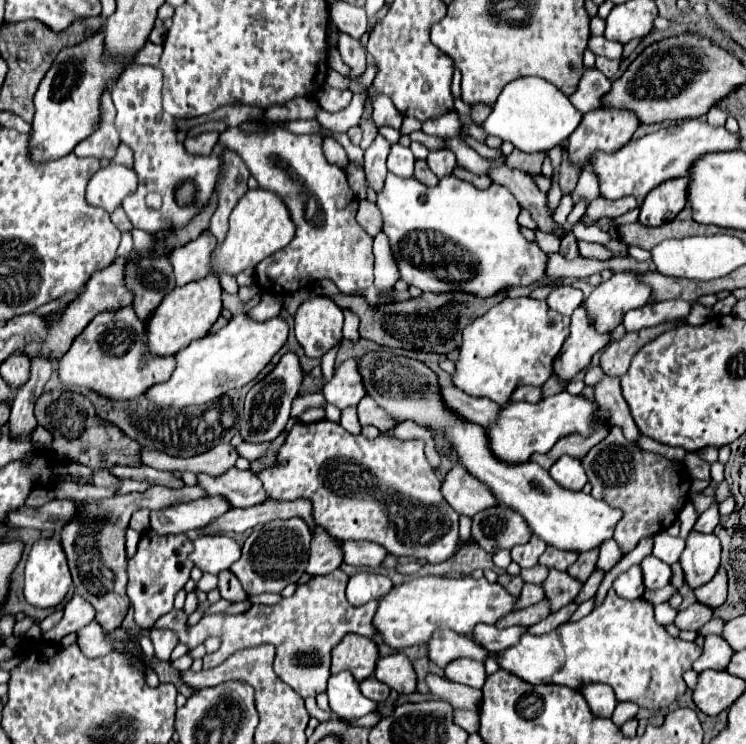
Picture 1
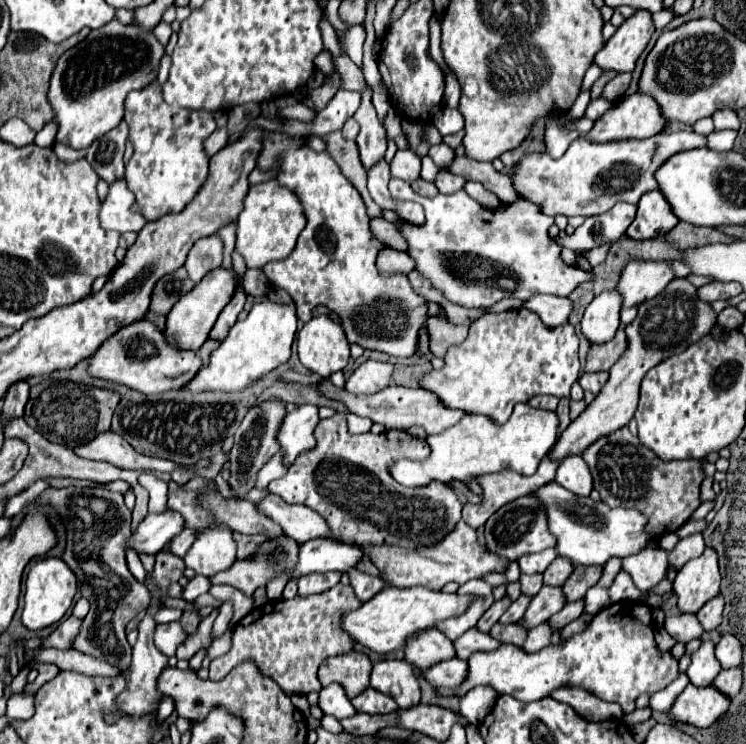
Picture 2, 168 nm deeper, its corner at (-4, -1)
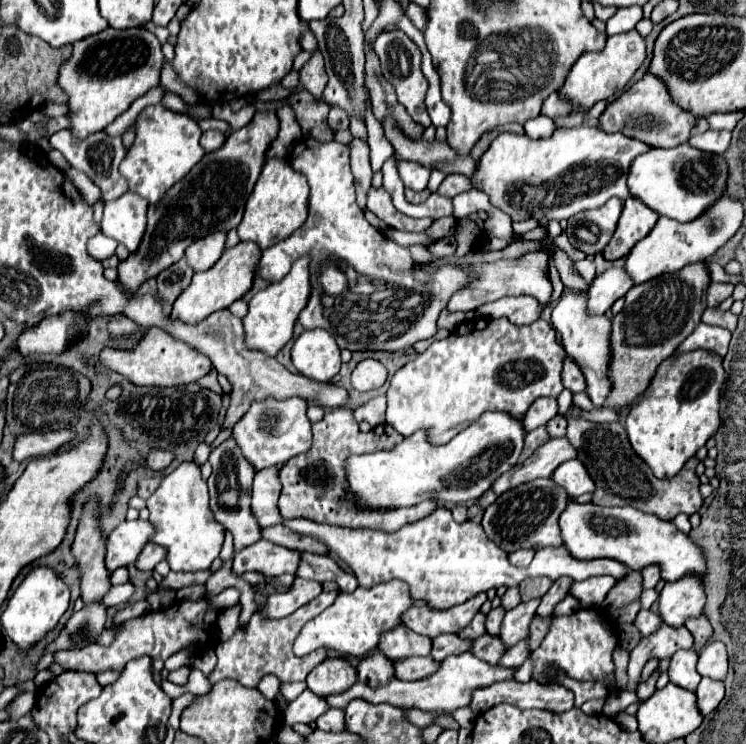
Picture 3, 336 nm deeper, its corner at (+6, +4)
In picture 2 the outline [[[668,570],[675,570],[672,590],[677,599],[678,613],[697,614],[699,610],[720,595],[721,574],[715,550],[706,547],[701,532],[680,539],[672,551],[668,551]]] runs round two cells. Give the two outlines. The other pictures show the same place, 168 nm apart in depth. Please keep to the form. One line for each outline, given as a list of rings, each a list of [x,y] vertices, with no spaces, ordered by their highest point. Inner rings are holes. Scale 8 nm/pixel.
[[[701,532],[680,539],[674,549],[668,551],[668,570],[678,572],[687,561],[700,557],[704,549],[706,545]]]
[[[706,547],[700,557],[690,559],[681,569],[676,572],[672,582],[672,590],[677,599],[678,613],[697,614],[699,610],[720,595],[721,574],[718,565],[718,557],[715,550]]]

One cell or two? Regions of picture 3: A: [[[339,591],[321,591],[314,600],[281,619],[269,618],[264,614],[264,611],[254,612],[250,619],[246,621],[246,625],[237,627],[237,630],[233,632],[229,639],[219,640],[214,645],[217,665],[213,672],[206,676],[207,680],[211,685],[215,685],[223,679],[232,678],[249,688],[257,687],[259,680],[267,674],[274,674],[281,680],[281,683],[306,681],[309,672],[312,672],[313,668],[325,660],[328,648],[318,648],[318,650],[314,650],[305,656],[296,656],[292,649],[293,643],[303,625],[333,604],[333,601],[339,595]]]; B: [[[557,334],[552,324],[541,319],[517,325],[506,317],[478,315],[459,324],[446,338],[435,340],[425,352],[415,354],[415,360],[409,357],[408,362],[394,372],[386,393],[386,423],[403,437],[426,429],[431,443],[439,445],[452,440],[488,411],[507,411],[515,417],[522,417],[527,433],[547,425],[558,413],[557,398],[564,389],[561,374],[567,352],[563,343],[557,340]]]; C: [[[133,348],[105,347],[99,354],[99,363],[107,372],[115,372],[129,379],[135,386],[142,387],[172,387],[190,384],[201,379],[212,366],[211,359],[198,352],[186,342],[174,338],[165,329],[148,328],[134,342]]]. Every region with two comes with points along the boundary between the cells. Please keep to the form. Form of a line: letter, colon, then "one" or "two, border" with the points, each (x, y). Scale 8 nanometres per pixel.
A: one
B: two, border (556, 399), (549, 396), (537, 397), (525, 410), (523, 417)
C: one

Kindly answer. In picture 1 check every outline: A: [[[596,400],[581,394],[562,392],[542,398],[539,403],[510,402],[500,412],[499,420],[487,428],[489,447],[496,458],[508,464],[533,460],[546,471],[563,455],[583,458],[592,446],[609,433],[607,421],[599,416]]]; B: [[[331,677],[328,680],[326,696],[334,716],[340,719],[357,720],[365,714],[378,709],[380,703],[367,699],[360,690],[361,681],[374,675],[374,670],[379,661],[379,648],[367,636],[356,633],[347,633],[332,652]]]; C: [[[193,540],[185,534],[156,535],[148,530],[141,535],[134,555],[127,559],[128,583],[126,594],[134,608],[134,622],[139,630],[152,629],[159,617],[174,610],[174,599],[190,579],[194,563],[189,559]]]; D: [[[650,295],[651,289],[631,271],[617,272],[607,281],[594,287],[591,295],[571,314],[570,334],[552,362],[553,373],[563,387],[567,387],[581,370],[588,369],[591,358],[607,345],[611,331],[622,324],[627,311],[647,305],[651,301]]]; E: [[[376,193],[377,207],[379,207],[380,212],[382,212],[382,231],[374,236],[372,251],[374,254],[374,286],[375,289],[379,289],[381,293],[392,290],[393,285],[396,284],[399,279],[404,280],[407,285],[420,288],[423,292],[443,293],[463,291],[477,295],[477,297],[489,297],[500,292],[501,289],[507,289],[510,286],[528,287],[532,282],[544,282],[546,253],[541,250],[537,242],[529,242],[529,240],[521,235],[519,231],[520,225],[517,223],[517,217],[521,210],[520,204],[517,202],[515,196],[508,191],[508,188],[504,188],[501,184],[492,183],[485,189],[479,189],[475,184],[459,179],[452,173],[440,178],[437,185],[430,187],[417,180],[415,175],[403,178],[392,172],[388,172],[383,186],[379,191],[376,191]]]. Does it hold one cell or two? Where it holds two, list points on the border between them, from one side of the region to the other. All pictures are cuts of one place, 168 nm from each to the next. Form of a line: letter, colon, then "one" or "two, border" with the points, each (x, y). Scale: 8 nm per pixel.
A: two, border (607, 427), (587, 436), (578, 433), (564, 435), (548, 451), (534, 452), (530, 459)
B: two, border (331, 674), (347, 670), (360, 682)
C: one
D: two, border (579, 307), (597, 331), (609, 334)
E: two, border (381, 231), (387, 236), (391, 256), (400, 278)

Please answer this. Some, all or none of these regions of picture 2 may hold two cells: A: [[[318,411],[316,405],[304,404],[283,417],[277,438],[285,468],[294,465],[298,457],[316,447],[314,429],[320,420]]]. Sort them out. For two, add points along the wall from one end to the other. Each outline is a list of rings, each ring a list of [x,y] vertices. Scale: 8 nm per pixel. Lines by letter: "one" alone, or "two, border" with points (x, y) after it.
A: one

